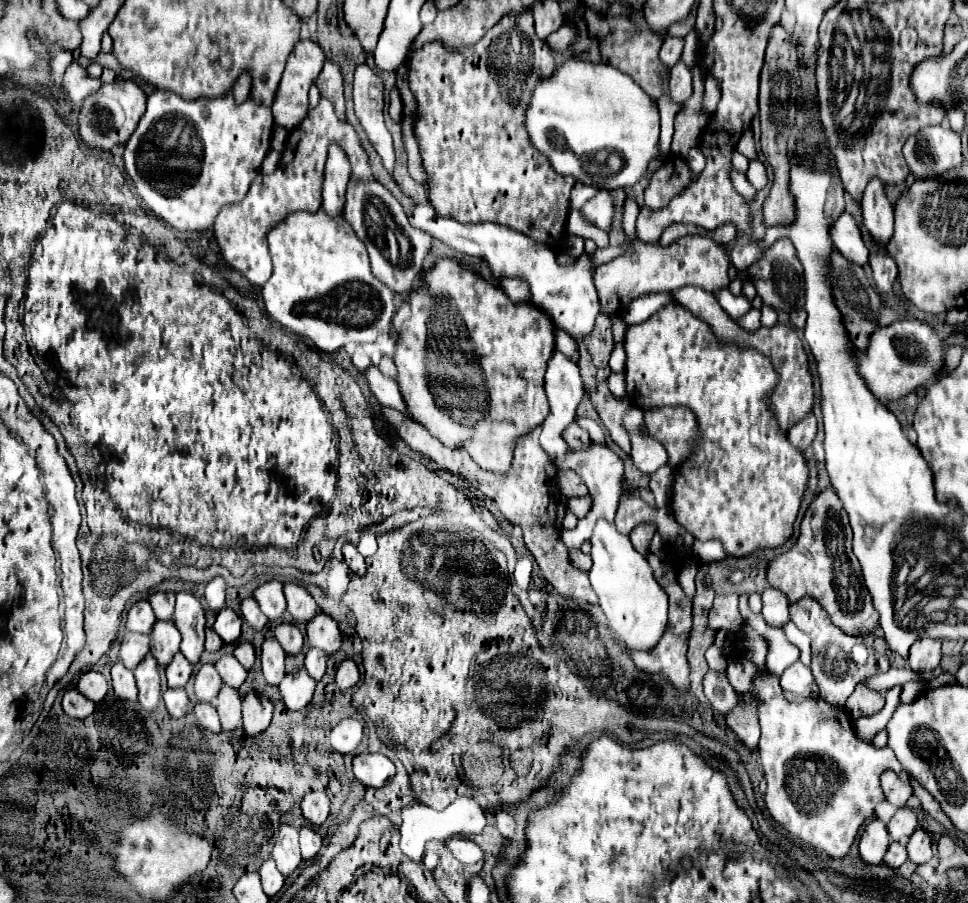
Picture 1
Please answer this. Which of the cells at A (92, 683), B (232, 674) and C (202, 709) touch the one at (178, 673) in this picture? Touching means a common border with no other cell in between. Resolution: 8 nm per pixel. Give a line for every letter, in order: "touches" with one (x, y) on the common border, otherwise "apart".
A: apart
B: apart
C: apart

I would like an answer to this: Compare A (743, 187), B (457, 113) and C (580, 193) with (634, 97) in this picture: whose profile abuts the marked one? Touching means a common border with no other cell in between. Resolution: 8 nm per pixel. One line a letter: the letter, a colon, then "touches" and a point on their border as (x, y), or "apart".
A: apart
B: touches (531, 140)
C: touches (588, 184)

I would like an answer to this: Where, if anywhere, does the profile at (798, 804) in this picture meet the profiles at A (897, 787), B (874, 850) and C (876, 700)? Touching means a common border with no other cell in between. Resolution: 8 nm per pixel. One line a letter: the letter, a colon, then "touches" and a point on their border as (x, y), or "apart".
A: touches (880, 781)
B: touches (861, 829)
C: touches (847, 713)

